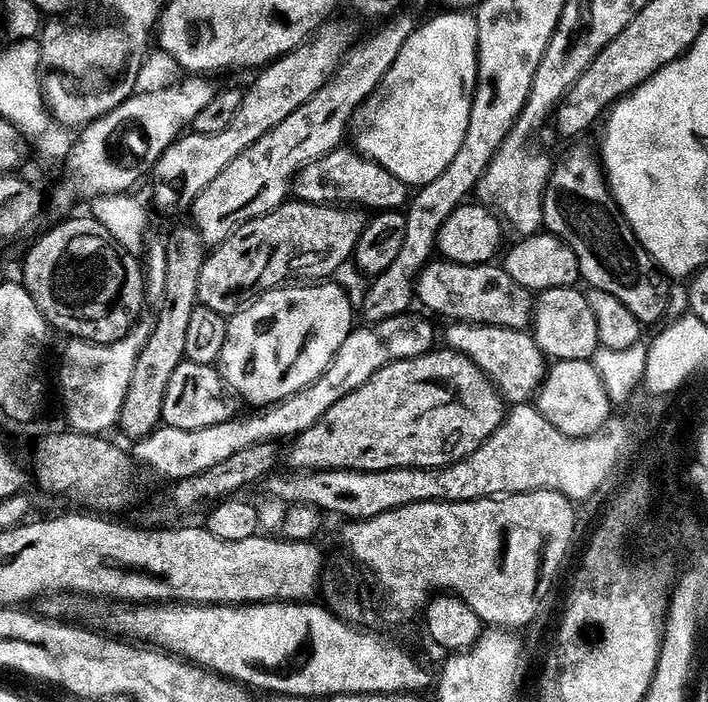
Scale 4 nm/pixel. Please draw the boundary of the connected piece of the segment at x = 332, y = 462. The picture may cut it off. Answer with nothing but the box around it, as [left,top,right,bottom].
[288,350,506,472]

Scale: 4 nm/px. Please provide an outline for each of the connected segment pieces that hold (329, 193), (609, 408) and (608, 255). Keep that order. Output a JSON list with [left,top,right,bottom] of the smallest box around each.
[[292,146,410,213],[534,360,614,439],[544,148,669,326]]

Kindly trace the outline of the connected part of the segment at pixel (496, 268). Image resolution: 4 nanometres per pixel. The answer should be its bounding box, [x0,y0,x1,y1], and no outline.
[414,258,534,330]

